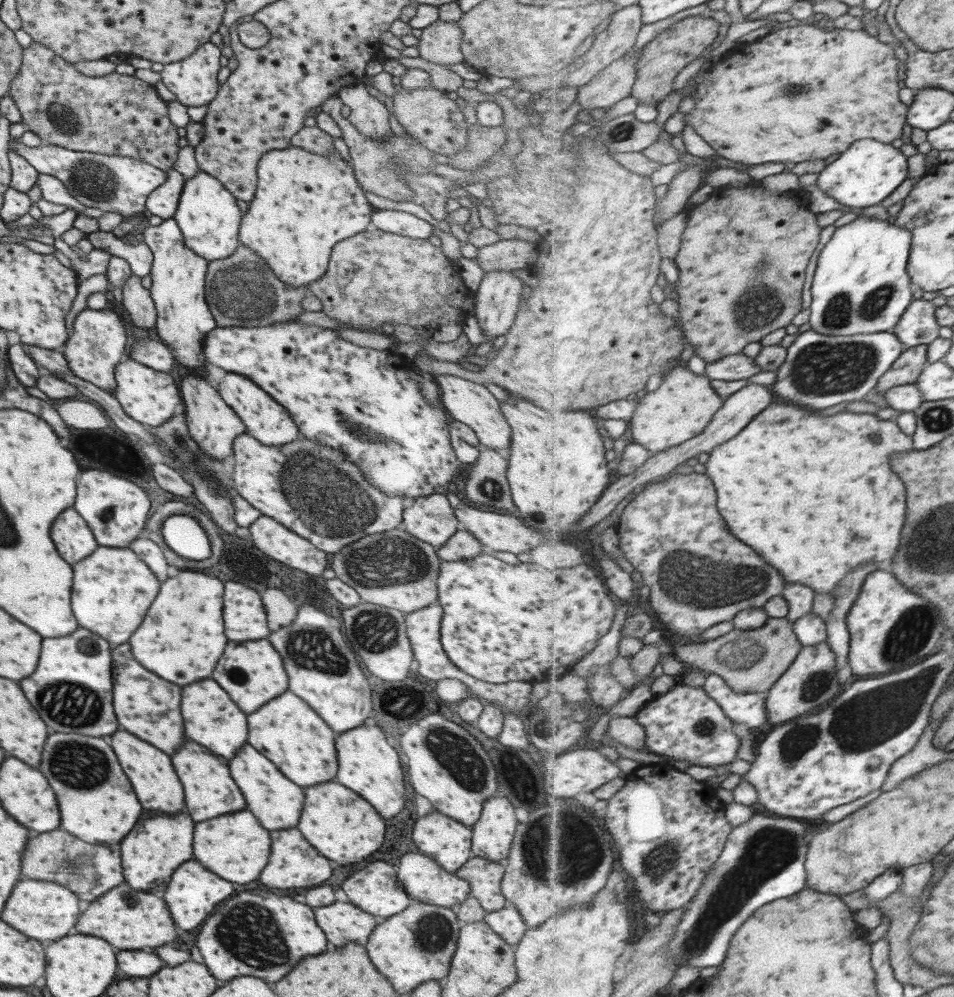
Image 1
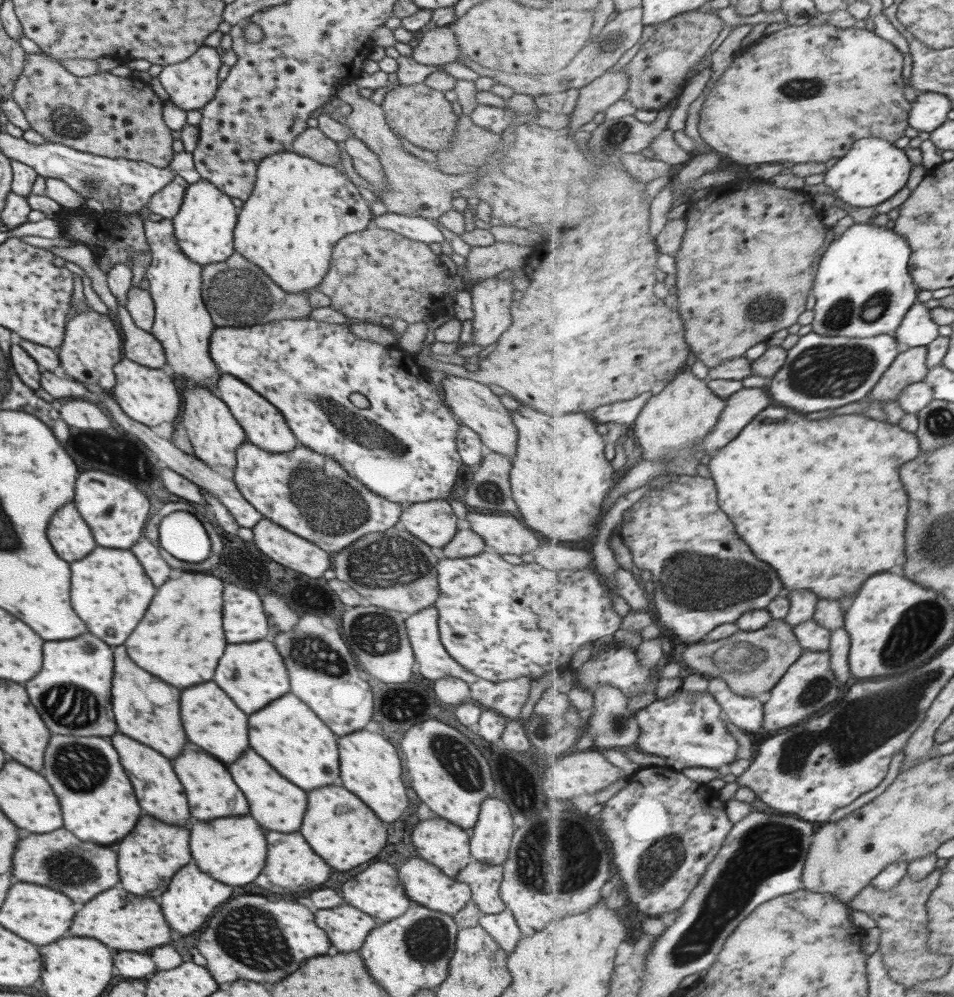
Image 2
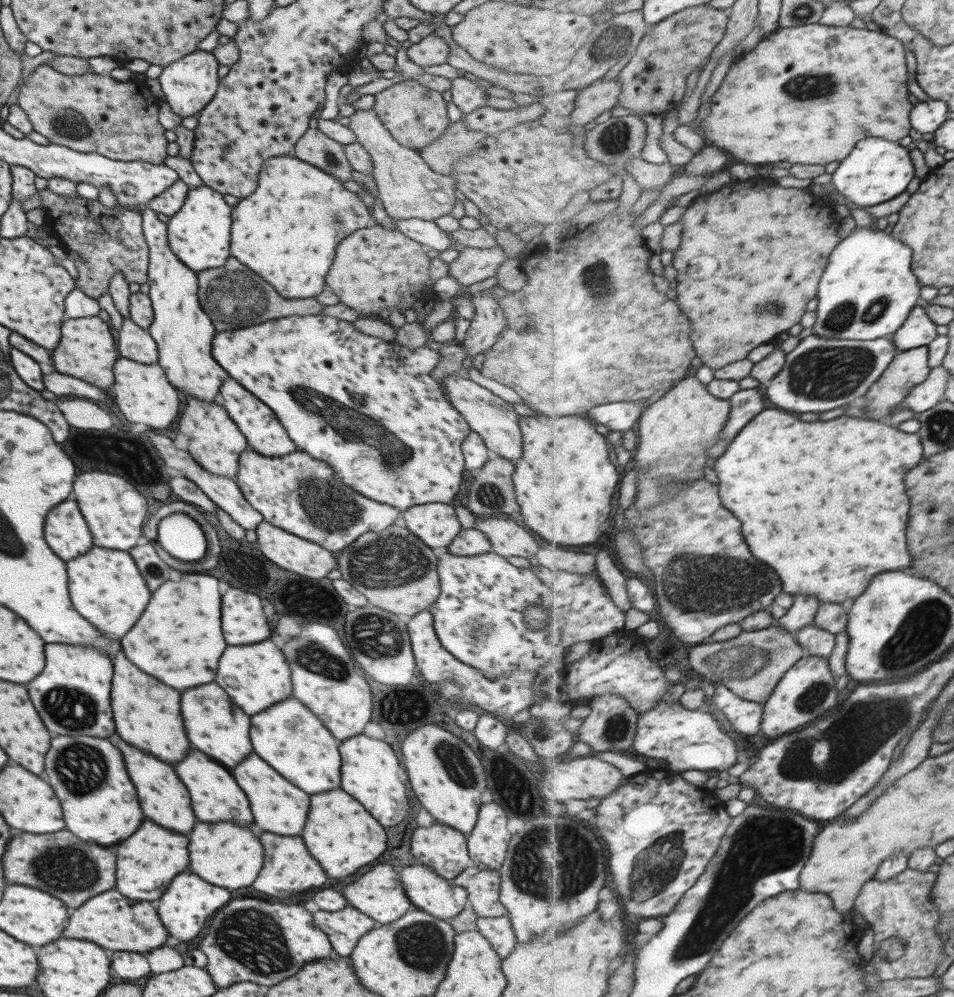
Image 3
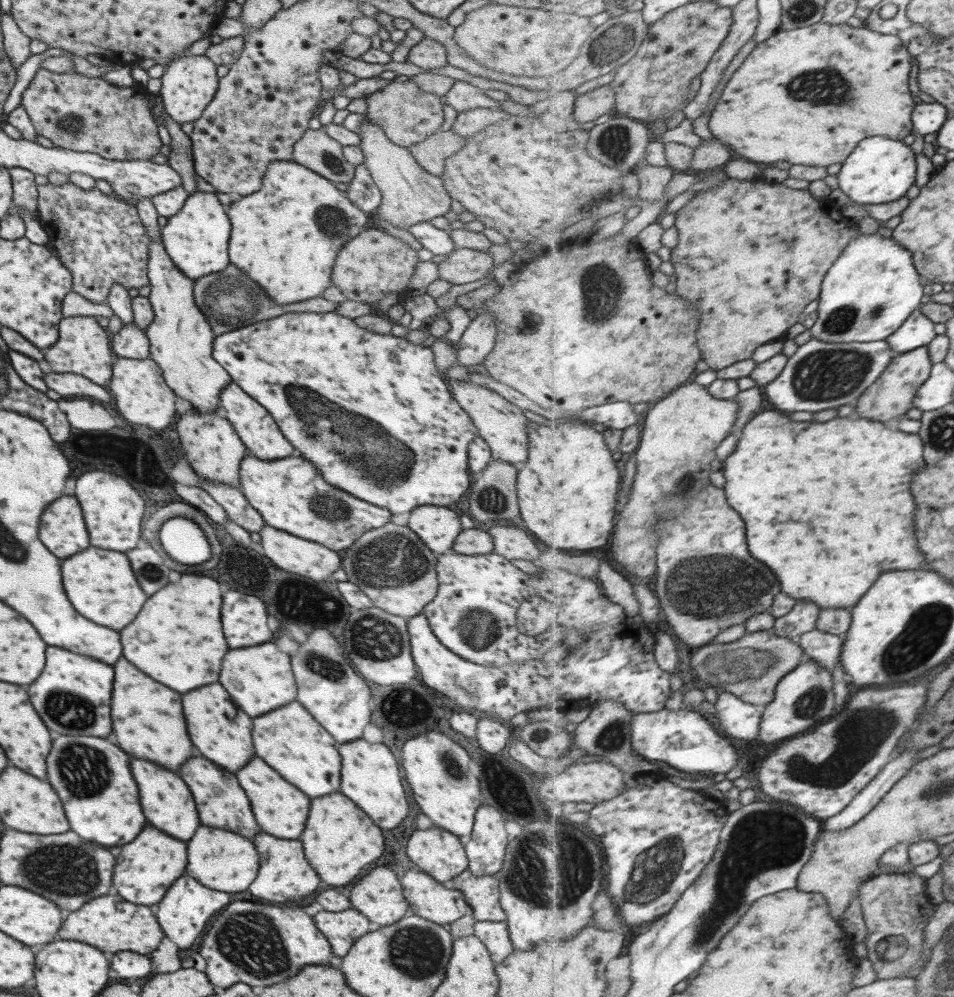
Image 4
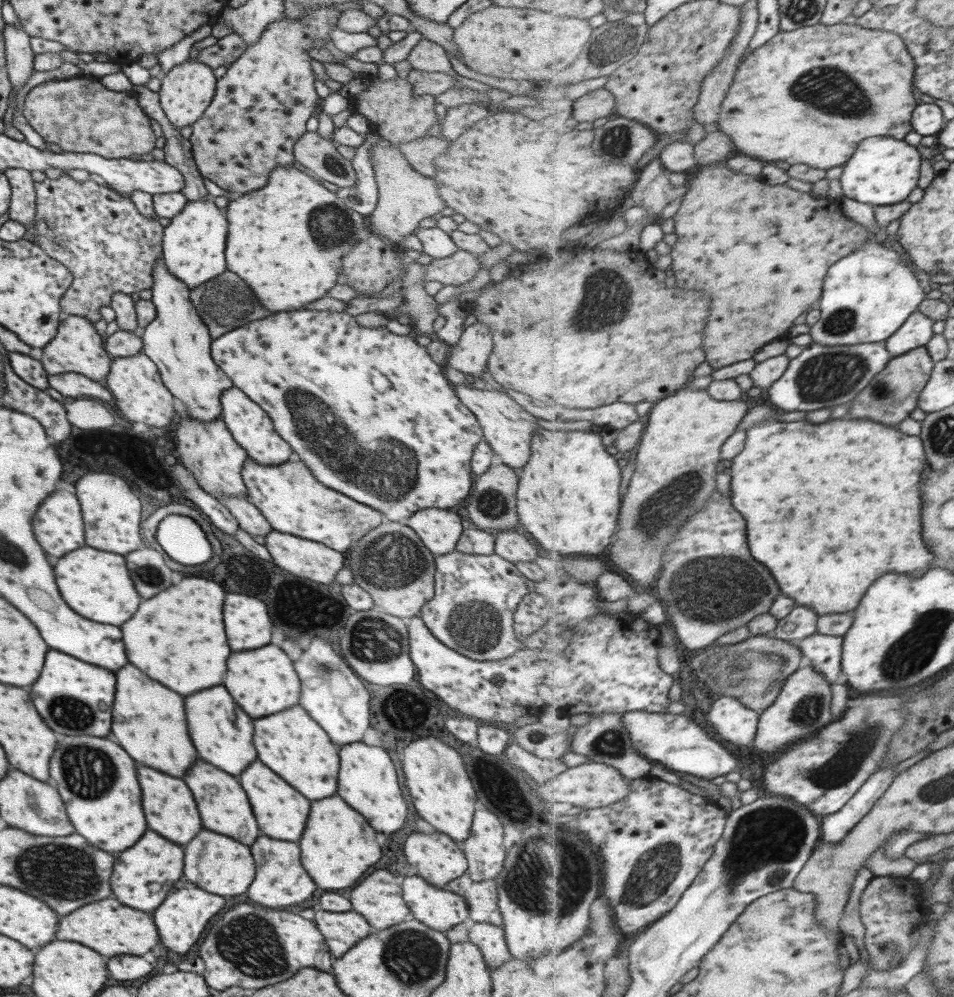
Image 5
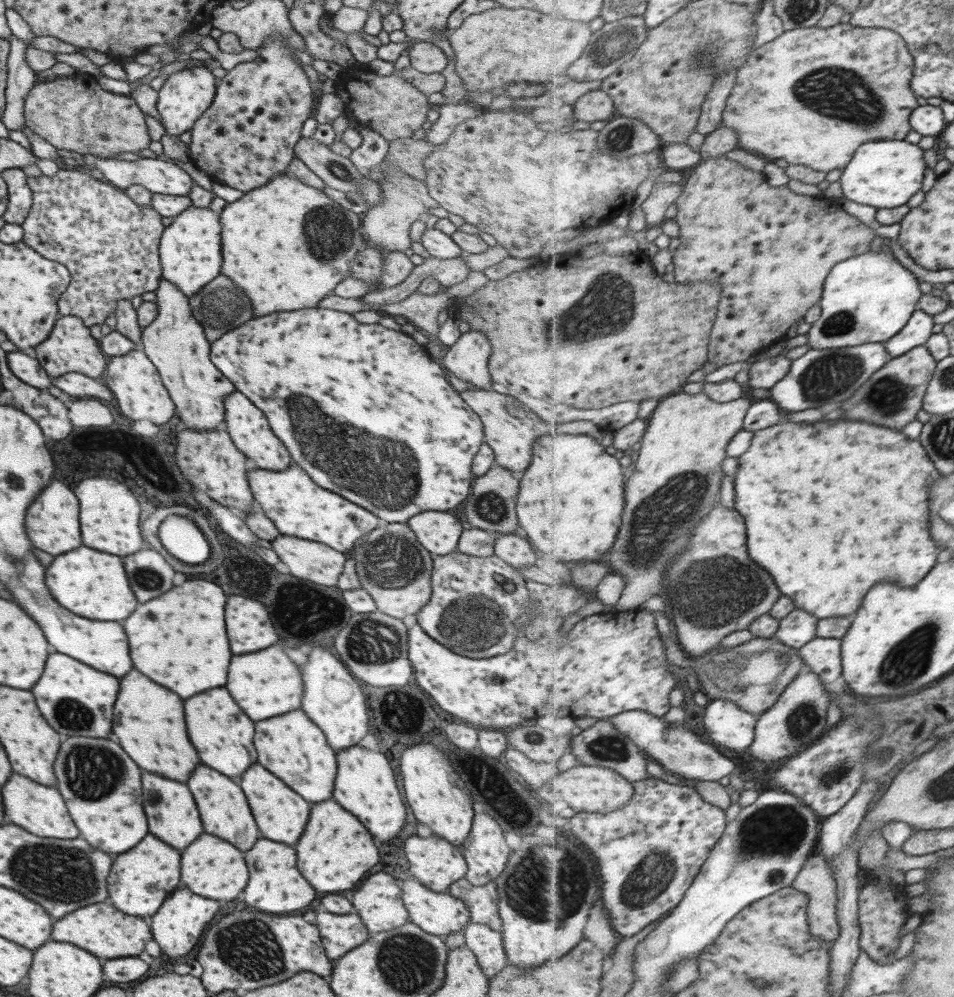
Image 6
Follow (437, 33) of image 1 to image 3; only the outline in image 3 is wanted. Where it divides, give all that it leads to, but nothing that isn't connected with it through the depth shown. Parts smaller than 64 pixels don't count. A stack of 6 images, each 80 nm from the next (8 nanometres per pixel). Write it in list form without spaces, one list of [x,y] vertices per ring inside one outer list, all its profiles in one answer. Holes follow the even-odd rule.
[[[430,33],[419,42],[408,44],[406,53],[409,60],[419,66],[435,66],[446,62],[450,48],[440,36]]]

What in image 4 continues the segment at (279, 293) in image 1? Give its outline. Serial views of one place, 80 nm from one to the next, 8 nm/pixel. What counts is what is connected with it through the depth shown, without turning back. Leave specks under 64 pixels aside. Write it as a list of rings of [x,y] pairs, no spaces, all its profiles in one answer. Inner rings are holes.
[[[228,264],[219,272],[200,276],[193,285],[192,295],[197,308],[199,308],[201,314],[207,319],[207,324],[209,324],[214,337],[231,332],[234,329],[241,329],[261,320],[281,316],[287,312],[323,313],[331,312],[336,307],[335,302],[329,302],[320,296],[293,304],[277,306],[277,304],[273,304],[273,302],[265,296],[262,288],[259,288],[257,284],[253,284],[253,280],[249,280],[249,278],[245,276],[245,272],[237,270],[233,264]],[[237,280],[245,282],[245,284],[241,284],[241,292],[237,290],[235,284],[231,284],[231,282],[237,282]],[[231,304],[233,304],[235,308],[233,308]]]

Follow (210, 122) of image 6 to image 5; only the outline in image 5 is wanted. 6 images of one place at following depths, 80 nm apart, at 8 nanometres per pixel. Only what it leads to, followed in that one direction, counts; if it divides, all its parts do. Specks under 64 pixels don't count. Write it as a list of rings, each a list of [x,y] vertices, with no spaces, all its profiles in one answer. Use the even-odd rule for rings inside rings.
[[[334,4],[329,6],[320,6],[316,9],[309,9],[300,19],[292,19],[289,17],[281,17],[278,21],[270,22],[265,27],[265,30],[259,34],[259,38],[250,45],[245,47],[245,50],[237,57],[232,63],[227,66],[227,70],[222,77],[216,80],[214,88],[214,95],[211,102],[207,105],[207,108],[203,111],[203,114],[198,120],[191,125],[191,134],[188,138],[190,142],[190,149],[192,152],[192,159],[194,160],[196,169],[202,178],[211,180],[213,184],[216,184],[221,190],[227,190],[227,192],[233,195],[243,194],[251,191],[256,191],[261,188],[268,179],[269,171],[275,168],[276,165],[289,166],[294,158],[292,157],[293,143],[305,132],[305,124],[309,117],[314,116],[318,111],[319,98],[313,89],[313,73],[311,66],[309,65],[309,48],[314,48],[314,44],[322,38],[329,38],[330,32],[338,28],[337,21],[341,16],[341,9],[336,9]]]

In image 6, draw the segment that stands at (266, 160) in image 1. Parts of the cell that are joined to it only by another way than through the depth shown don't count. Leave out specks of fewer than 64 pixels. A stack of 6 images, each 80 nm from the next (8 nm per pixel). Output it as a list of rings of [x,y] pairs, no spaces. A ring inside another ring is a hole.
[[[289,172],[273,175],[263,186],[225,203],[219,214],[219,222],[222,226],[221,274],[229,276],[247,294],[257,317],[269,312],[289,312],[317,306],[339,281],[348,276],[349,261],[365,246],[359,234],[362,223],[360,215],[335,203],[323,191],[303,184]]]

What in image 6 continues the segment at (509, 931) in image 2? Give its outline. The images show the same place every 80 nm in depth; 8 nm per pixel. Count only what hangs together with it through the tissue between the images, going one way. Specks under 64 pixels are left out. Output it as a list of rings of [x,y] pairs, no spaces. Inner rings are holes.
[[[471,922],[462,931],[463,945],[475,955],[479,968],[488,980],[508,963],[500,932],[491,930],[486,924]]]

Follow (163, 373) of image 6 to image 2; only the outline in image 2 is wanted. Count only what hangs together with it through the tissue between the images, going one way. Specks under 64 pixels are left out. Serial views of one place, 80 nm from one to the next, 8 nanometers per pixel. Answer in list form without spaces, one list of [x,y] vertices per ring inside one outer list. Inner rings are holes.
[[[171,219],[142,221],[144,237],[148,242],[150,263],[144,277],[148,280],[147,292],[154,306],[154,321],[148,331],[161,343],[165,354],[166,370],[170,375],[181,376],[187,385],[215,392],[216,380],[221,376],[209,357],[208,342],[215,328],[201,298],[202,265],[189,260],[177,246]]]

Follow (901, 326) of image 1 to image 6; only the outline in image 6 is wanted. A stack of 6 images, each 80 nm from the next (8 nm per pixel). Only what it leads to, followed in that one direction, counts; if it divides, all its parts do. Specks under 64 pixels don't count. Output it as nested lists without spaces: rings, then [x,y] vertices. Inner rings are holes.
[[[918,308],[900,335],[893,336],[893,339],[885,343],[892,359],[907,354],[917,346],[926,345],[933,335],[934,324],[933,315]]]

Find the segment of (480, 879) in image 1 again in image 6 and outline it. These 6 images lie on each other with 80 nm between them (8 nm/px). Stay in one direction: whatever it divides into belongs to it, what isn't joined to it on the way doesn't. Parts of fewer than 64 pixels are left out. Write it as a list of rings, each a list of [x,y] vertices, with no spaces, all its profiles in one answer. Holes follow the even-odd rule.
[[[461,877],[448,886],[447,892],[463,902],[470,916],[469,922],[486,924],[491,930],[500,932],[502,924],[498,915],[498,894],[494,882],[475,886]]]

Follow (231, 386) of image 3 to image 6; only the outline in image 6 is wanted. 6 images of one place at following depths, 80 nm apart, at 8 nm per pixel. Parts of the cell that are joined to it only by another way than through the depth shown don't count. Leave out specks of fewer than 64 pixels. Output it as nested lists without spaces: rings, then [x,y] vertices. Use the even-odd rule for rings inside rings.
[[[239,391],[230,392],[224,398],[223,429],[245,458],[251,458],[257,468],[280,471],[291,466],[292,460],[285,445],[271,432],[266,416]]]

